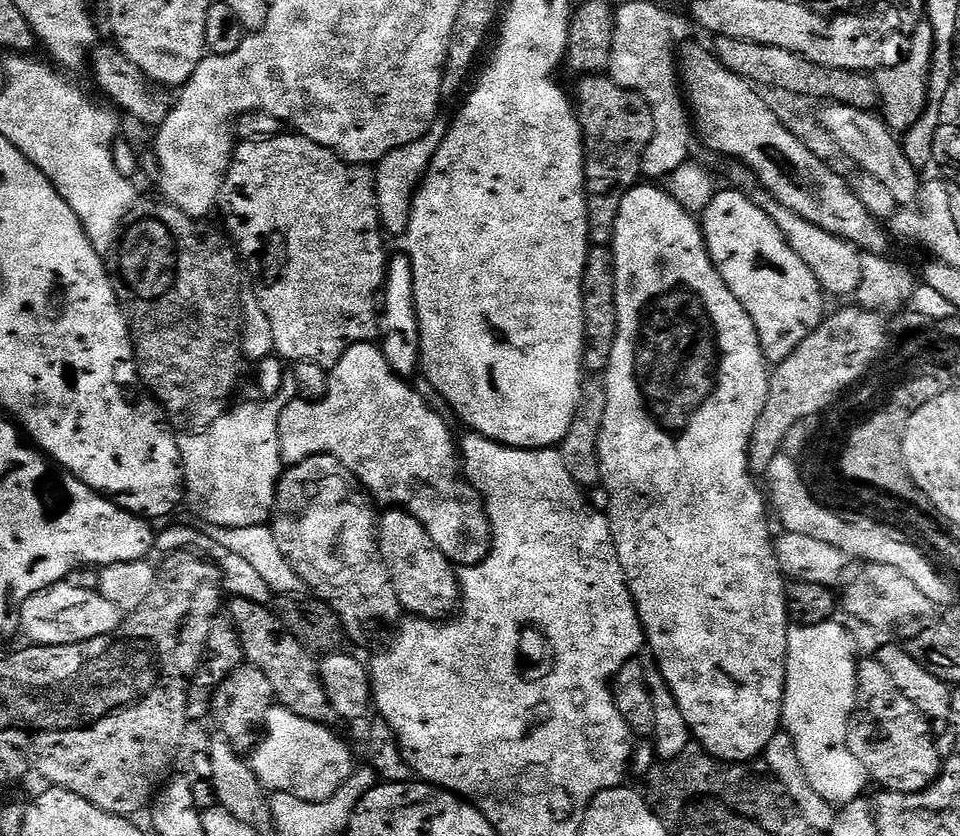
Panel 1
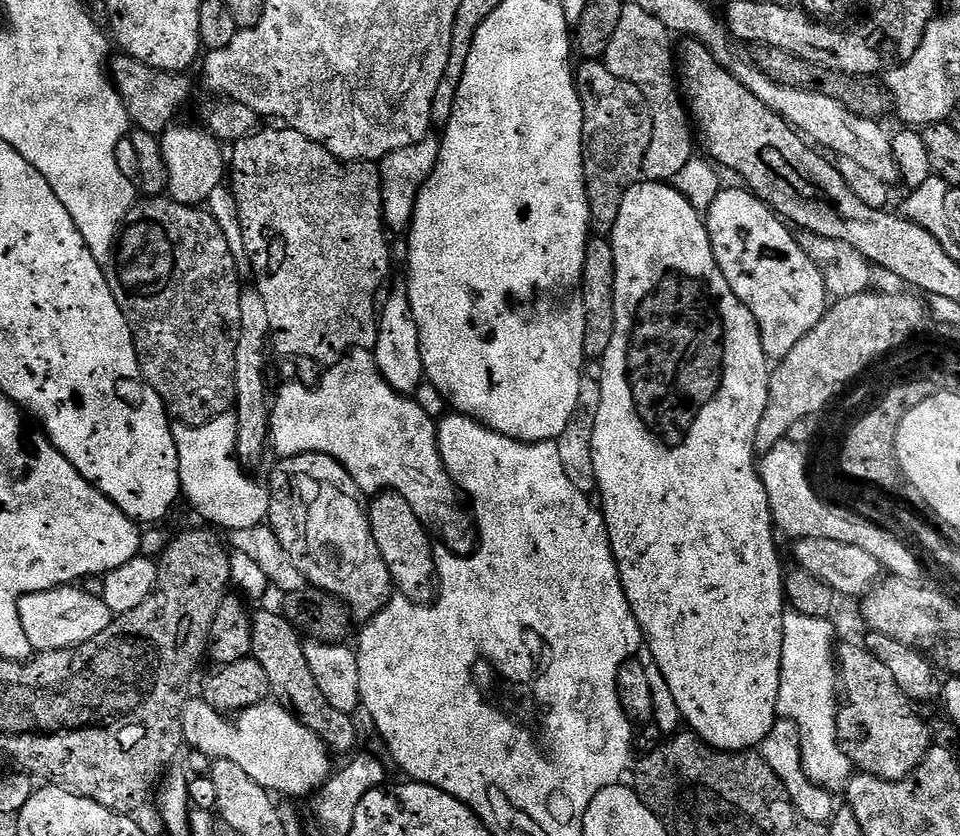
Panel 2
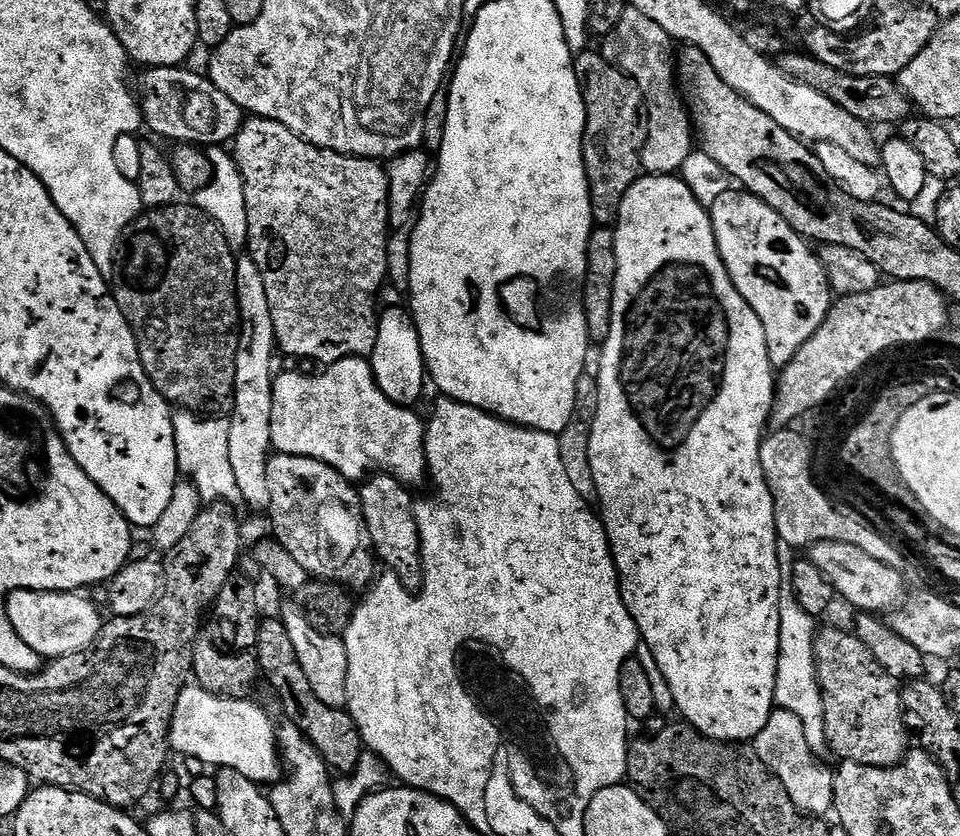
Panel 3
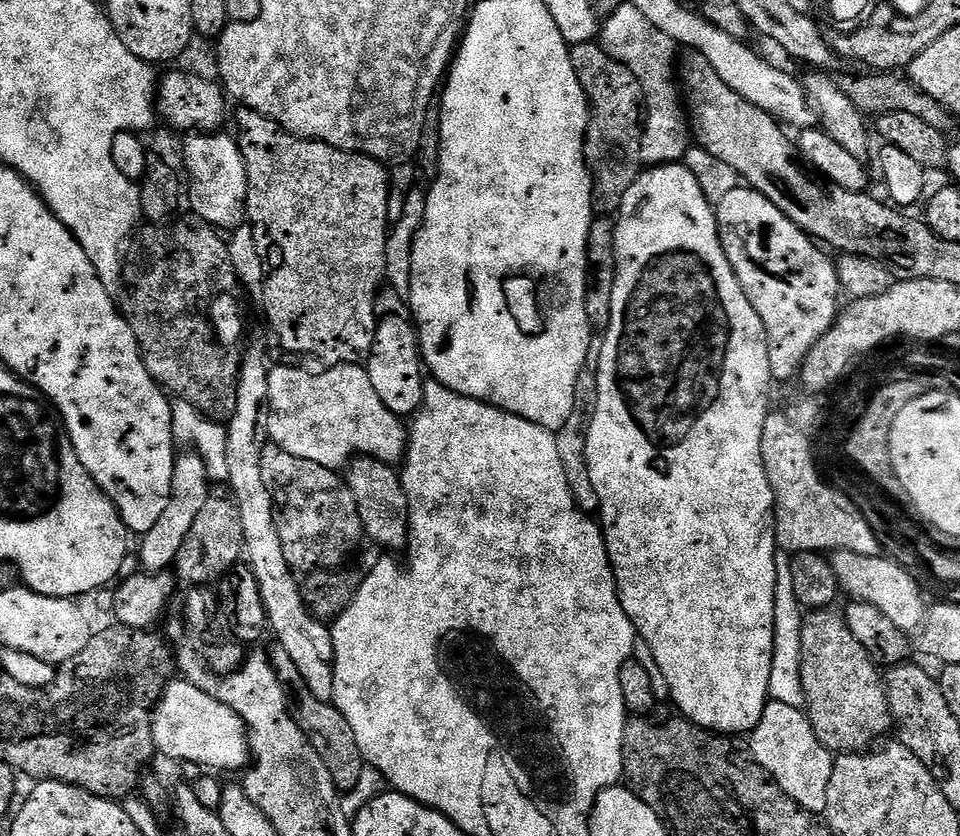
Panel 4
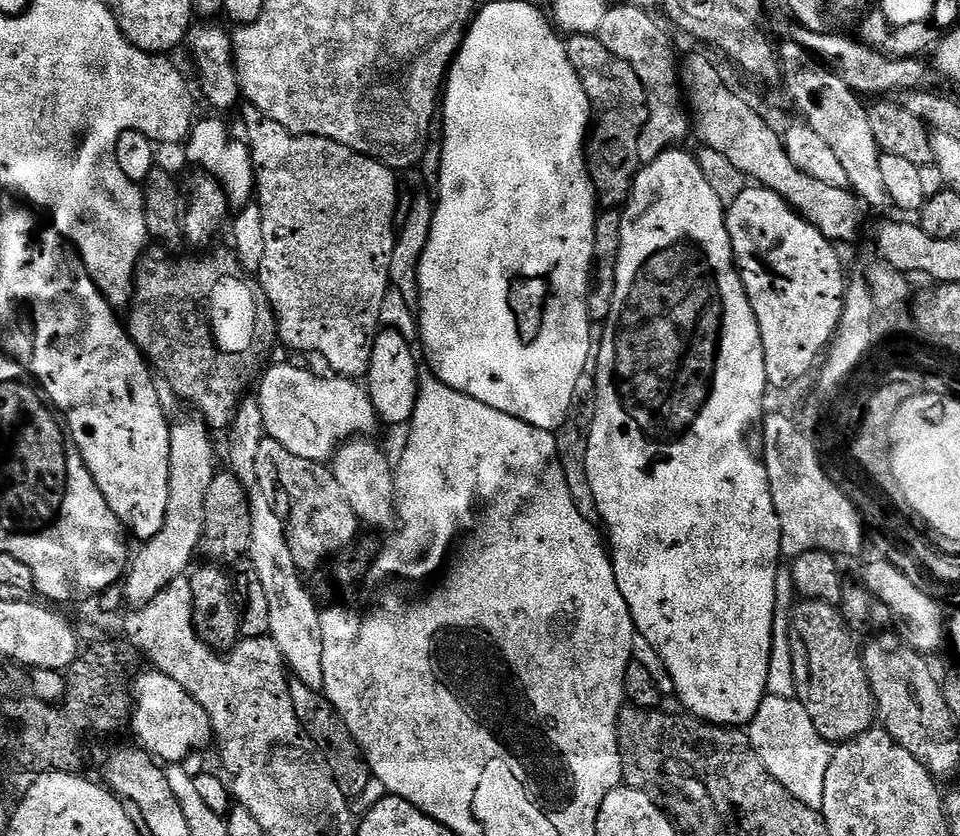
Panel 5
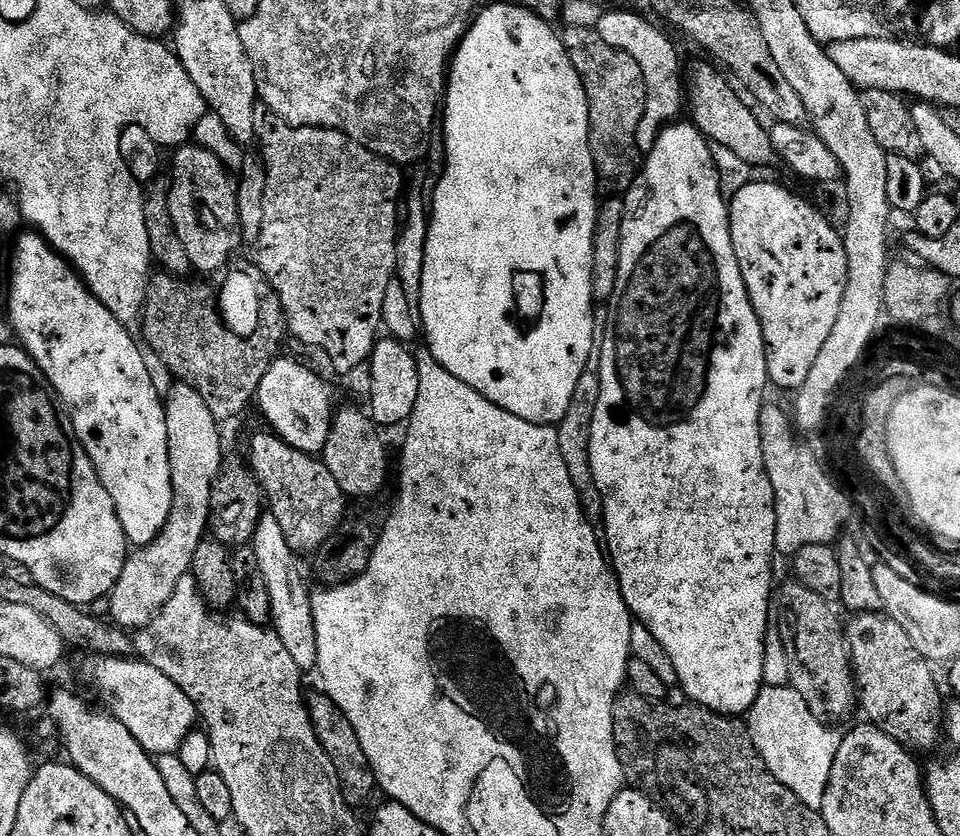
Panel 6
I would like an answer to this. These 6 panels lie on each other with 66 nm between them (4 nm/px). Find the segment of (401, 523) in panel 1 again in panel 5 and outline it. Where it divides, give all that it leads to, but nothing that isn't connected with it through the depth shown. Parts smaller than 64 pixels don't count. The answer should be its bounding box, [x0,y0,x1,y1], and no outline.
[330,438,397,528]

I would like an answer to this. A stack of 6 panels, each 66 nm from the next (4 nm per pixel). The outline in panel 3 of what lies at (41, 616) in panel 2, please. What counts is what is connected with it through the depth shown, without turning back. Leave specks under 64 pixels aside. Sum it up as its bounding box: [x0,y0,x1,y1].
[8,590,102,658]

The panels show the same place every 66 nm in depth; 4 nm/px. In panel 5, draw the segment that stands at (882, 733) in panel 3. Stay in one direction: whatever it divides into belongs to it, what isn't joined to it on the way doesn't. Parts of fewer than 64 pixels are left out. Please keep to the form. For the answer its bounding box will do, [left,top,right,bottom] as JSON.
[790,600,877,746]

